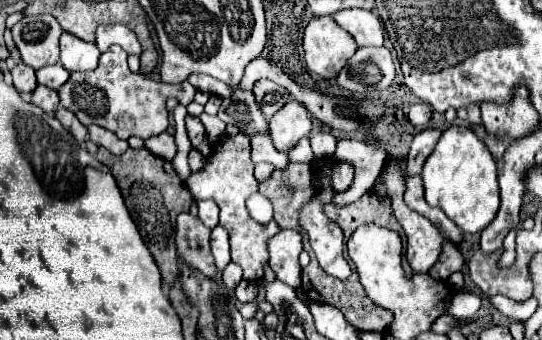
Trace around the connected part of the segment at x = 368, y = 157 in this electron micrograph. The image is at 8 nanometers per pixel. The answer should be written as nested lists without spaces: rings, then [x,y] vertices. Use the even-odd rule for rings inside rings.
[[[340,139],[338,149],[336,149],[336,157],[352,163],[356,169],[356,177],[354,177],[352,187],[344,193],[336,193],[330,201],[336,207],[346,207],[346,205],[356,203],[366,191],[372,189],[376,177],[380,175],[380,171],[384,167],[386,153],[382,149],[376,149],[372,145],[356,141],[356,139]]]

